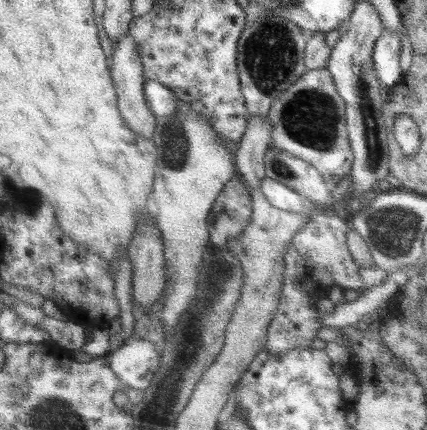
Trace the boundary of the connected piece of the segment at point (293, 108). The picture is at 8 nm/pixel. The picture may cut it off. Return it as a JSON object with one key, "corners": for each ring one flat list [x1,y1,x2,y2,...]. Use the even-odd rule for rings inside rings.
{"corners":[[326,67,307,71,286,92,277,97,270,107,268,119,272,126,271,143,273,147,314,166,330,187,340,182,351,171,353,152,346,129,346,104,337,93,332,75,326,70]]}

